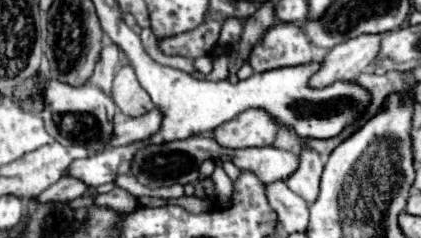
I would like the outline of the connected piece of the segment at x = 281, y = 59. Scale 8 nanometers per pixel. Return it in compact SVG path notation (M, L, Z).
M279 20L265 32L263 40L249 54L249 64L253 66L255 72L265 72L265 70L283 68L283 66L297 66L311 60L313 60L313 46L305 38L305 32L293 22L279 22Z

